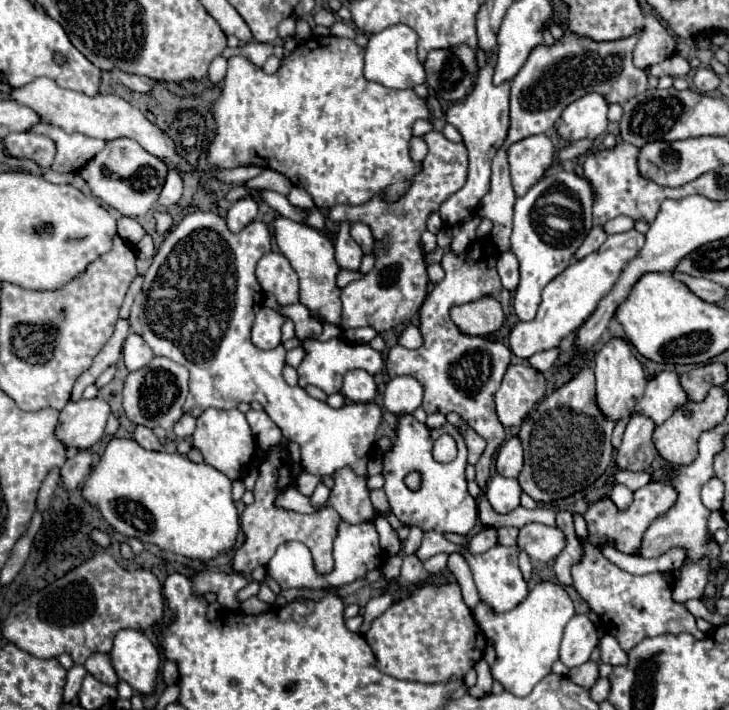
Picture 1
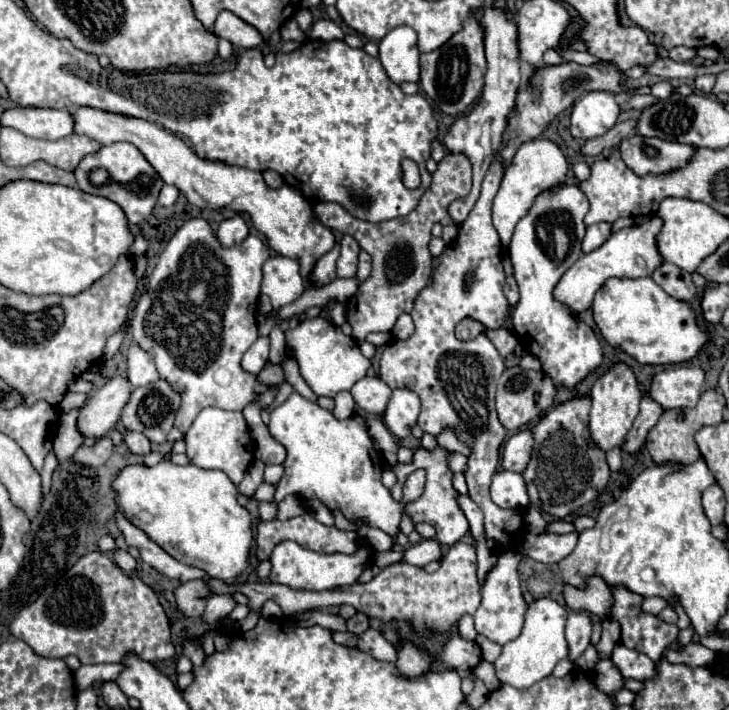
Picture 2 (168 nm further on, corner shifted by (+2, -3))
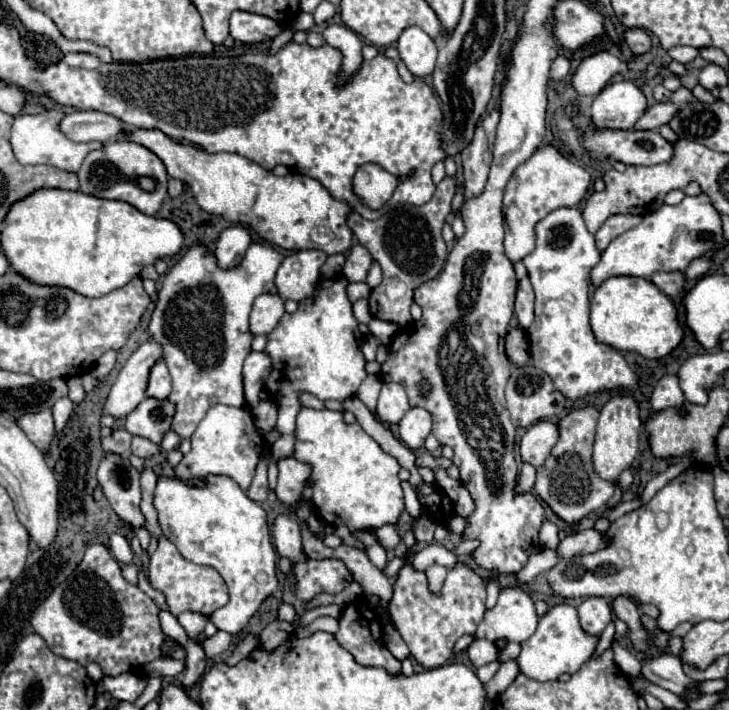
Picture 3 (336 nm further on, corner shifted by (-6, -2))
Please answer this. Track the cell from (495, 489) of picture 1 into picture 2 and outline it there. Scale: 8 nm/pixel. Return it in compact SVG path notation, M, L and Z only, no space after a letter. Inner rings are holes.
M499 471L491 483L491 499L503 509L525 509L529 499L523 477L519 473Z

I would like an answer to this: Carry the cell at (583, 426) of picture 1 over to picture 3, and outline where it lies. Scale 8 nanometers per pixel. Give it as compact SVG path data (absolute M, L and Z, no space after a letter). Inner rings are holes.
M591 406L577 408L559 420L559 440L547 456L545 464L537 468L535 492L551 506L551 510L569 524L577 524L589 512L599 510L615 492L615 484L603 480L593 468L593 438L599 412Z

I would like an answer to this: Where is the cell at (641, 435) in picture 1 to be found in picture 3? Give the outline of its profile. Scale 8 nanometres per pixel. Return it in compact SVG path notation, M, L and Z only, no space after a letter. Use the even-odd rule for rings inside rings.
M663 376L657 382L649 402L651 402L653 414L659 414L671 406L681 406L685 402L685 398L683 398L683 392L677 384L677 376Z

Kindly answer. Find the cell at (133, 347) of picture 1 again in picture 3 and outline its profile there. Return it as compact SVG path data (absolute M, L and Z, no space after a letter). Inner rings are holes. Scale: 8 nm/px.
M157 360L151 366L149 372L149 384L147 384L147 396L157 398L157 400L165 400L171 392L171 376L167 372L167 366L163 360Z

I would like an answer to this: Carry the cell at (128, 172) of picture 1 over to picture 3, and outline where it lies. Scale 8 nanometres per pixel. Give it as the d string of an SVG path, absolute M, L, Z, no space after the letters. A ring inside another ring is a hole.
M113 140L113 142L107 142L101 150L89 152L77 176L81 182L81 192L97 198L129 202L131 206L135 206L147 216L155 216L163 204L163 198L167 196L167 172L163 162L145 146L129 140ZM141 180L153 180L155 188L151 192L141 188L143 184Z

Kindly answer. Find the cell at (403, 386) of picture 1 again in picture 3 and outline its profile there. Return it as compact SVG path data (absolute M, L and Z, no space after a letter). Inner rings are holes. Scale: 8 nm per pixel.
M419 406L407 410L399 422L399 436L403 444L409 446L411 450L421 448L429 432L431 432L431 414Z

